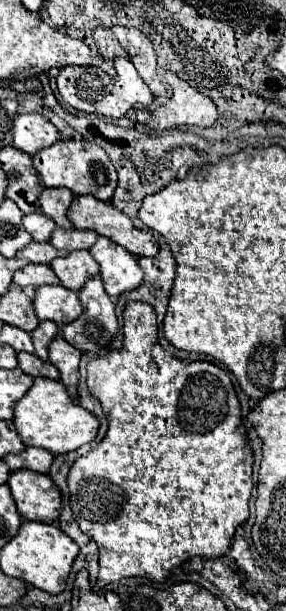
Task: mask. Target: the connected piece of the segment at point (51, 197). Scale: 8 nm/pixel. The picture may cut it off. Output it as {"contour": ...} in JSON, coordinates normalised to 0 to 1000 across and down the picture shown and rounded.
{"contour":[[[157,308],[136,321],[136,337],[143,337],[143,347],[171,354],[206,373],[255,376],[234,357],[234,340],[248,337],[255,324],[262,324],[255,314],[234,308]]]}

